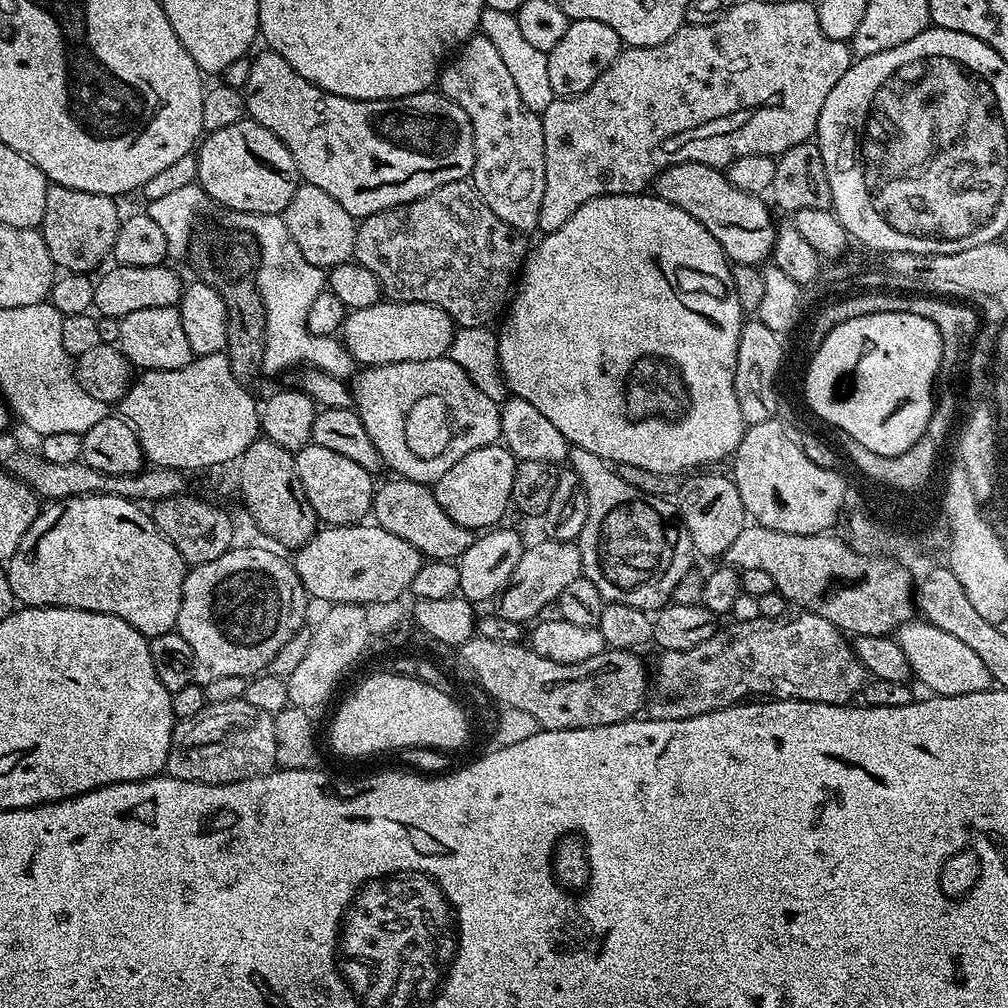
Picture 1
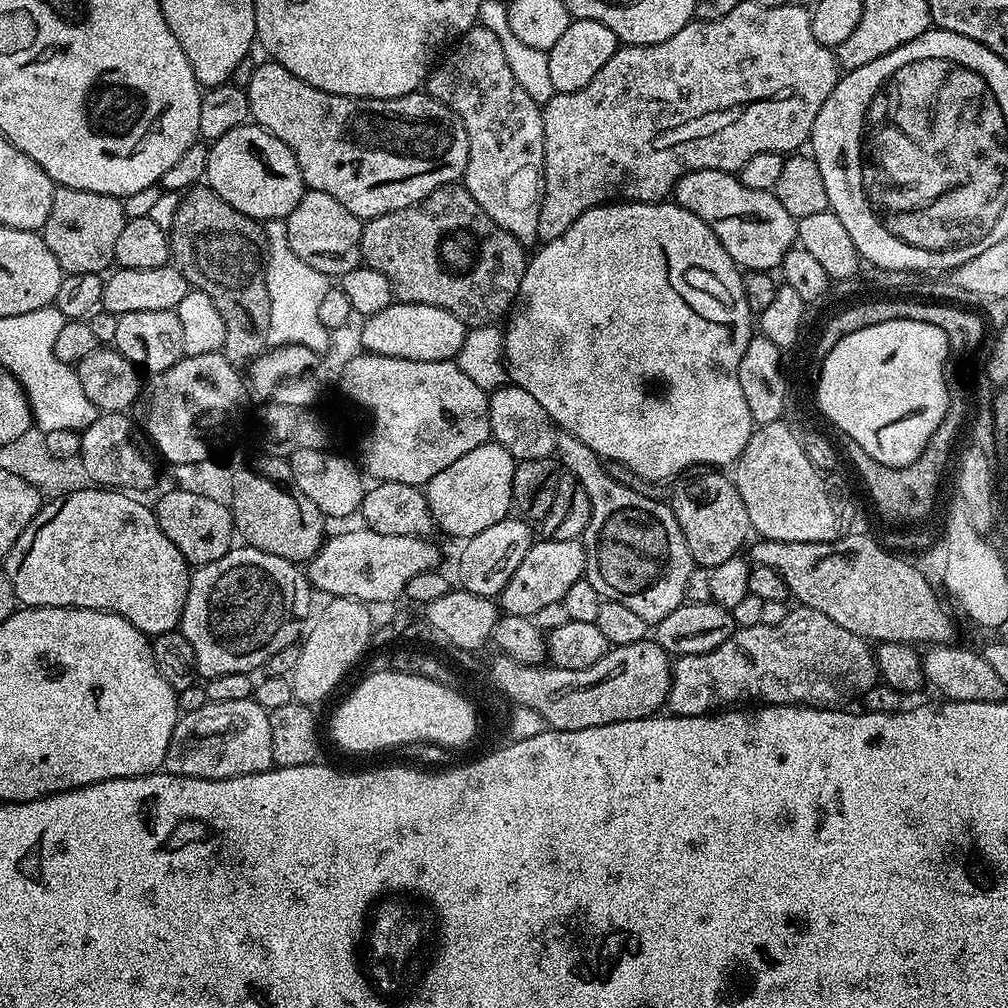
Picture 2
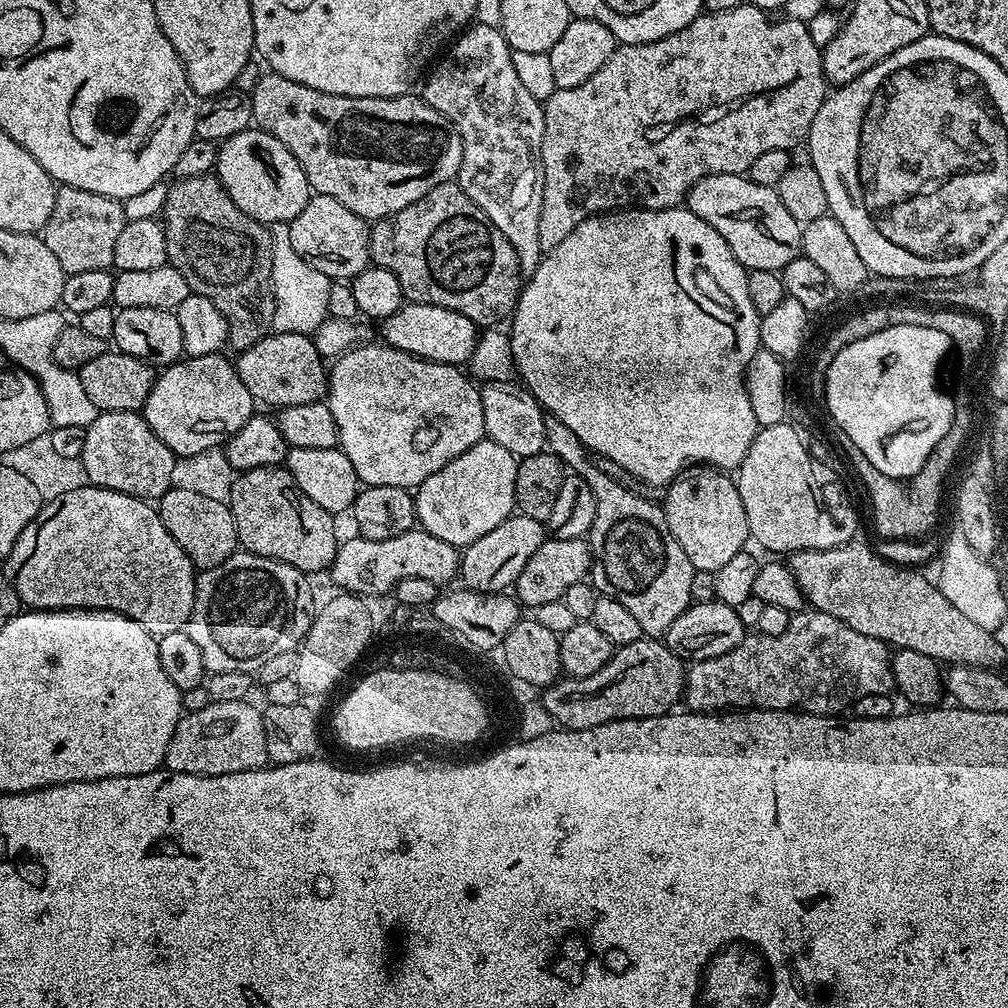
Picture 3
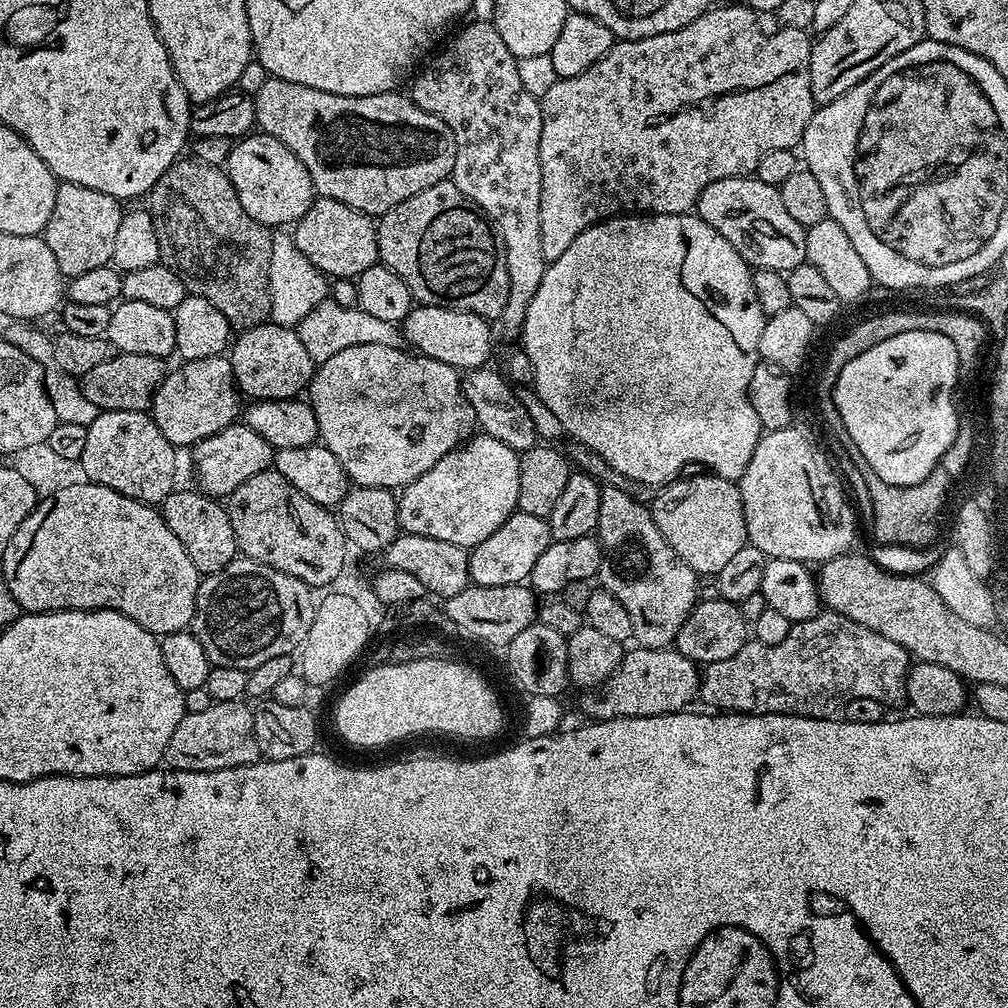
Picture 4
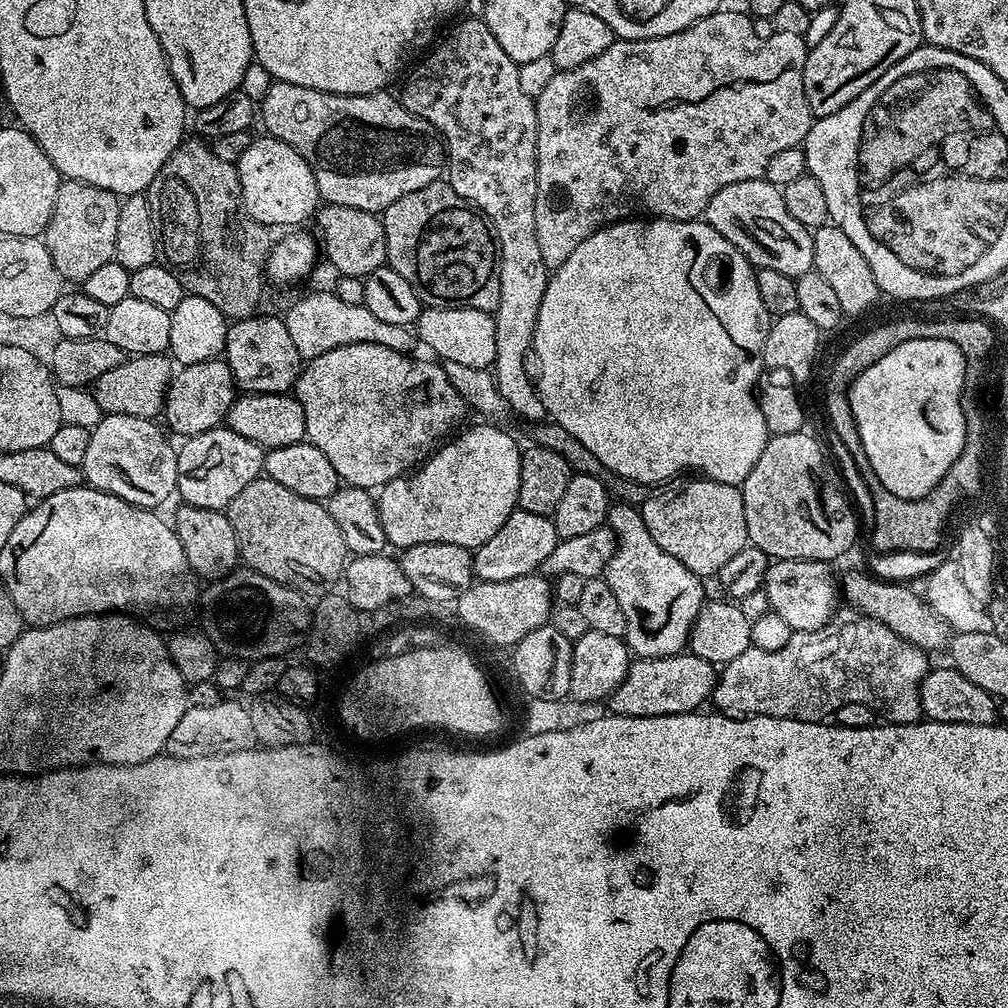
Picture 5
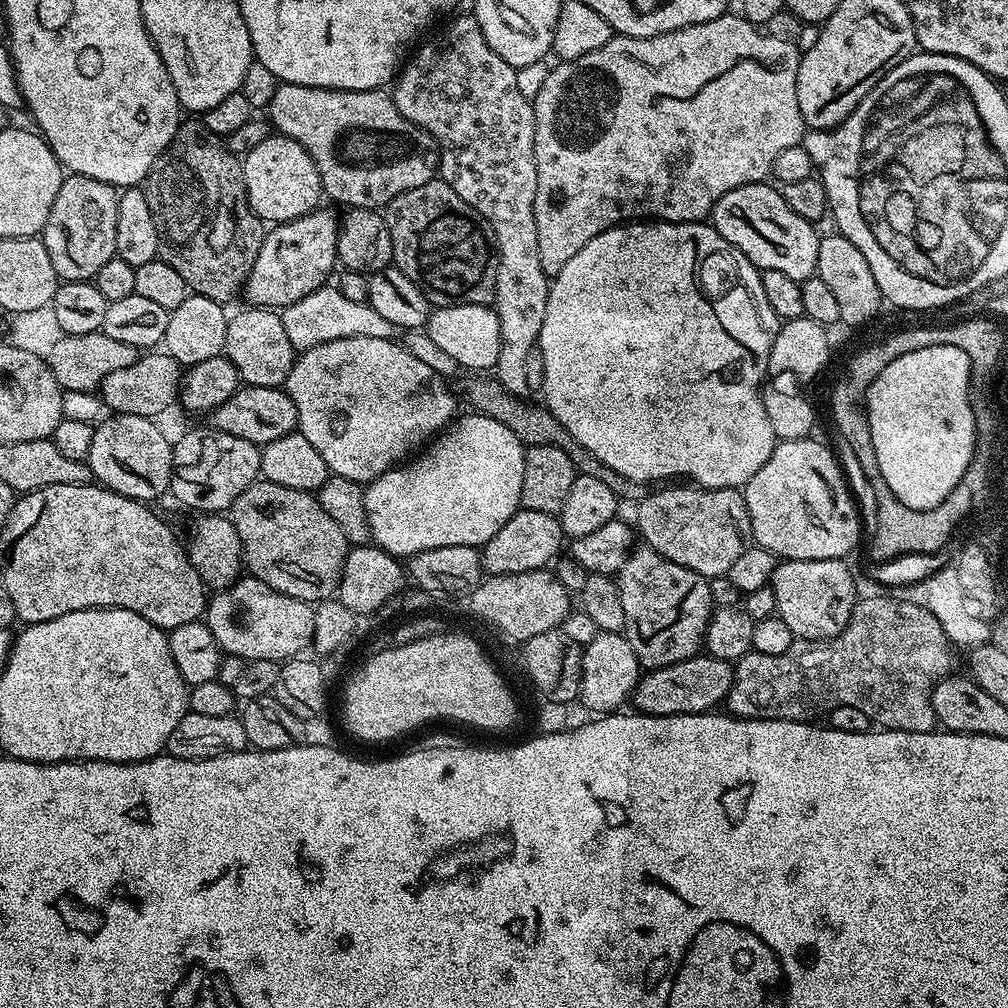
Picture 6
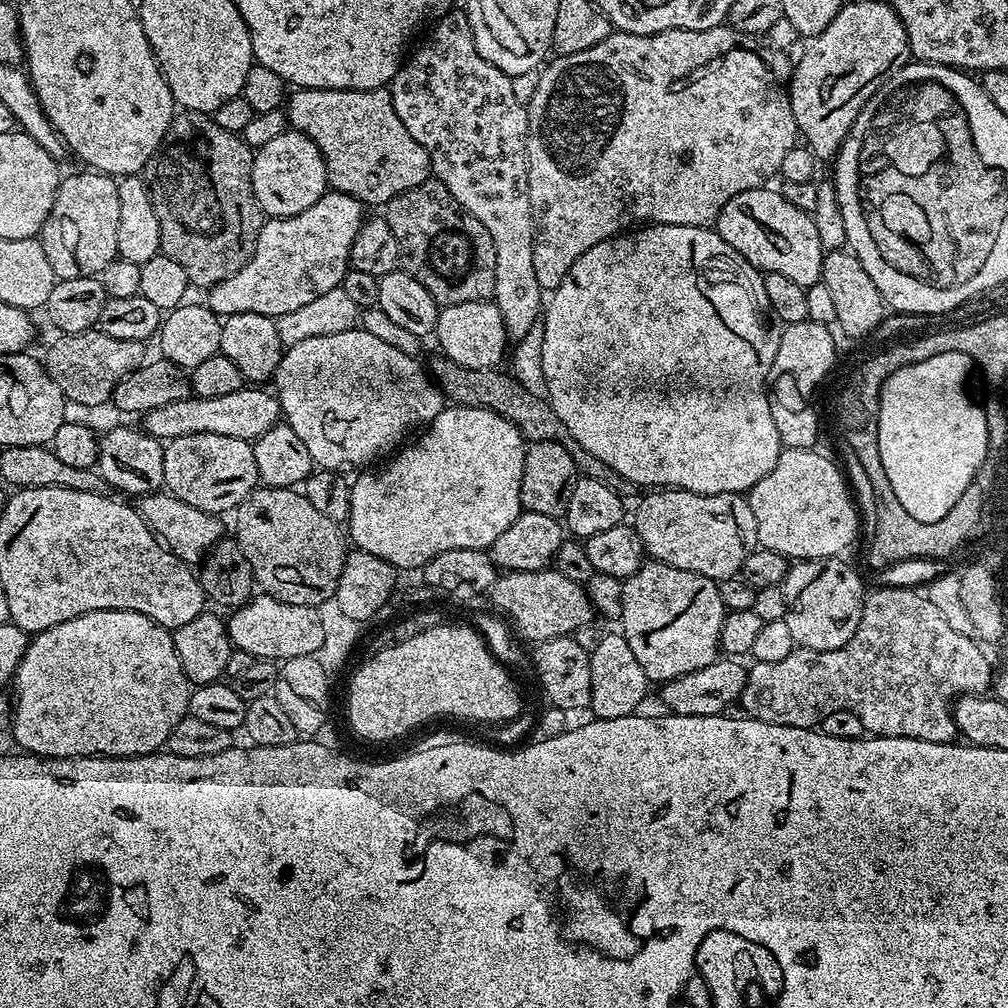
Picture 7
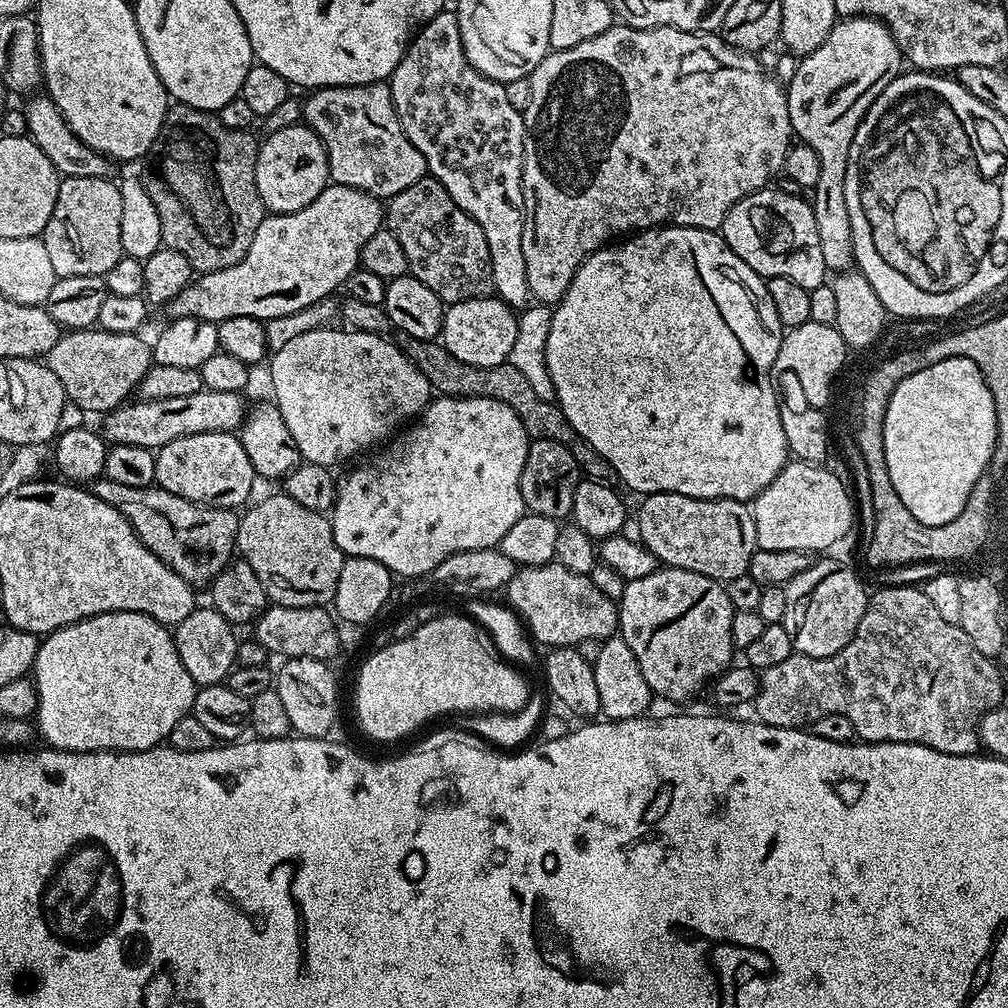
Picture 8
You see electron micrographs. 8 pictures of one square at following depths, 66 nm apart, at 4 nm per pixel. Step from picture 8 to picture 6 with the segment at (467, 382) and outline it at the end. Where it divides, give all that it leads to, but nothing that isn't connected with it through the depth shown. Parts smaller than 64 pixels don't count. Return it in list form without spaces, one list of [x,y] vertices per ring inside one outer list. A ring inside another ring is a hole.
[[[494,378],[470,381],[464,388],[464,396],[468,399],[469,406],[472,407],[469,409],[475,410],[479,415],[489,416],[502,422],[520,439],[521,444],[528,448],[558,446],[558,450],[565,452],[570,462],[574,462],[577,473],[590,478],[599,478],[609,490],[614,490],[617,501],[639,502],[648,497],[650,488],[645,481],[626,478],[626,474],[618,474],[618,470],[610,470],[610,466],[598,462],[598,458],[594,458],[594,454],[590,454],[590,450],[586,450],[586,446],[582,446],[582,442],[578,442],[578,438],[574,438],[574,434],[570,434],[570,430],[566,430],[566,426],[562,426],[562,422],[558,422],[558,418],[554,418],[554,414],[549,412],[547,407],[539,403],[538,405],[531,404],[531,399],[510,394]]]

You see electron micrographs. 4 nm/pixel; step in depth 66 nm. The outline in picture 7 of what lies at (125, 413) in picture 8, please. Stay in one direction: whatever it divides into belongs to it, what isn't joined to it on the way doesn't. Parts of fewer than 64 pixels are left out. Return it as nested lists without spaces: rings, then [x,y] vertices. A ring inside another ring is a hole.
[[[245,386],[234,390],[234,394],[222,394],[218,398],[190,395],[185,400],[170,402],[170,406],[158,406],[158,410],[143,413],[143,431],[161,442],[186,434],[226,434],[226,438],[257,440],[282,420],[279,400],[264,388],[267,387]]]

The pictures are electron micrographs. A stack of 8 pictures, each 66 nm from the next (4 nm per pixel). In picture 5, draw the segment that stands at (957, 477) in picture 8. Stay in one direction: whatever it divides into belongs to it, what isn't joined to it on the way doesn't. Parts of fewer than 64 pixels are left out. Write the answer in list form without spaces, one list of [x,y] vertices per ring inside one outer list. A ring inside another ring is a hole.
[[[914,338],[866,366],[850,386],[848,401],[874,474],[898,498],[917,502],[943,480],[966,442],[959,396],[966,392],[968,362],[946,338]]]

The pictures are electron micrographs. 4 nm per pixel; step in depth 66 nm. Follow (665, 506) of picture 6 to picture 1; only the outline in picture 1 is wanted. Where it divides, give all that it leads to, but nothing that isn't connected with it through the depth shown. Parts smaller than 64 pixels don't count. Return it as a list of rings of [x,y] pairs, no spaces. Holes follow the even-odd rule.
[[[708,472],[705,476],[685,479],[678,493],[678,511],[690,534],[692,551],[697,557],[723,557],[725,550],[733,544],[734,538],[738,538],[738,534],[742,534],[746,527],[742,494],[738,494],[738,486],[727,475],[715,476]]]

